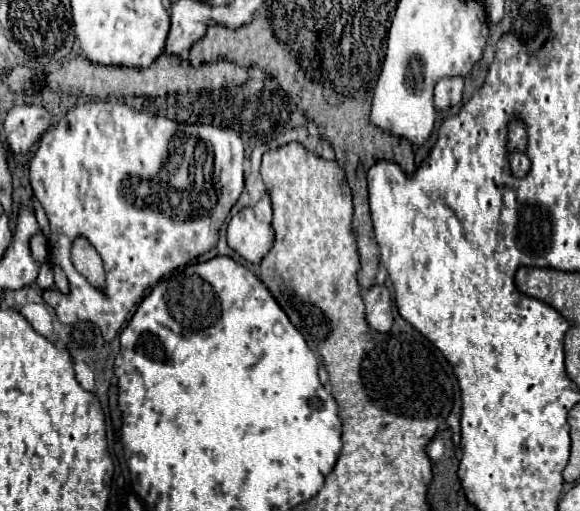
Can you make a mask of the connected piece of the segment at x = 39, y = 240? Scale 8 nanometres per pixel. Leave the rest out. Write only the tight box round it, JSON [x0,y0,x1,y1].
[30,232,48,264]

